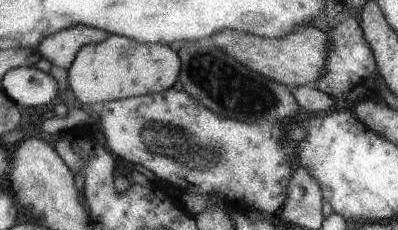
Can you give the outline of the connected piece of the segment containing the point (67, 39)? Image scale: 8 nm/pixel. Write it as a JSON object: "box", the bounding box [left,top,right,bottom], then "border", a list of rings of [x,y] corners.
{"box":[36,26,107,70],"border":[[[73,26],[73,28],[67,28],[43,38],[36,50],[49,64],[67,70],[73,64],[82,46],[99,44],[107,38],[107,35],[107,32],[97,30],[97,28]]]}

